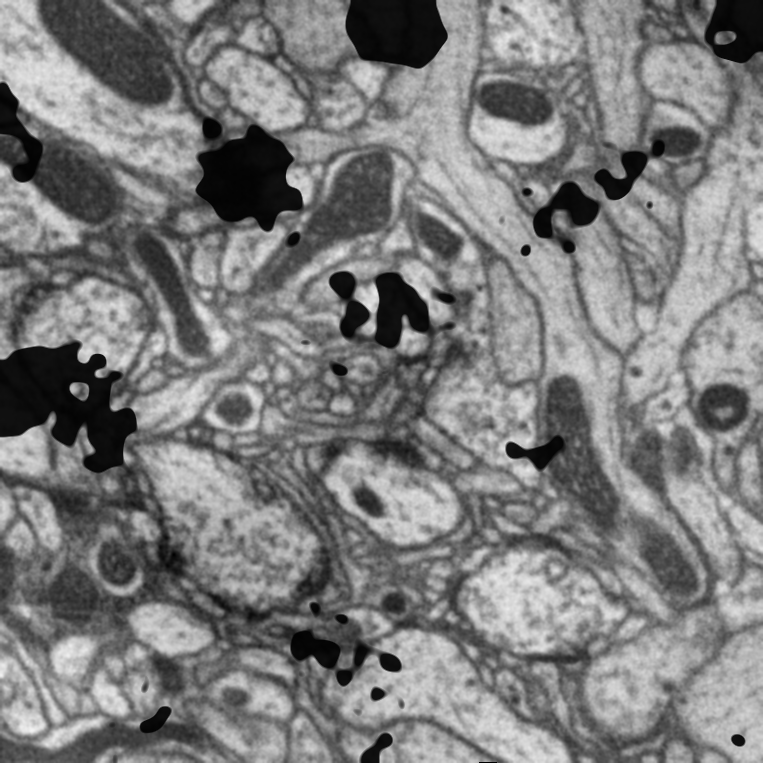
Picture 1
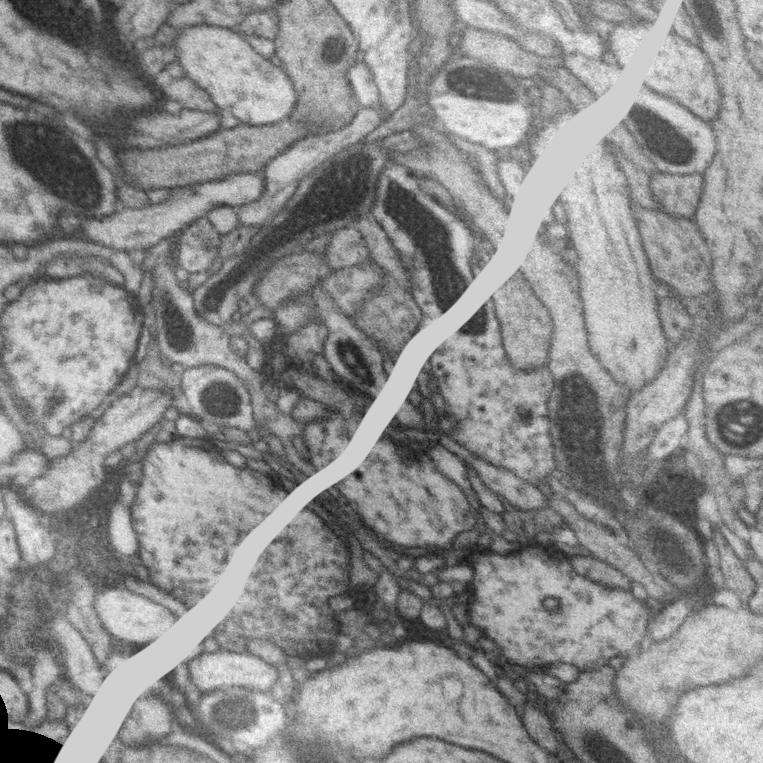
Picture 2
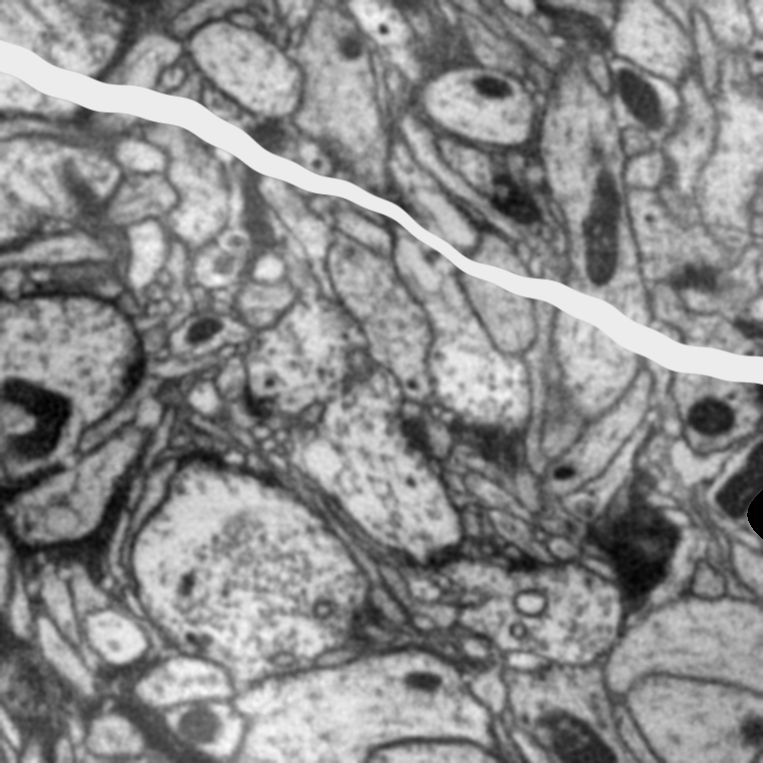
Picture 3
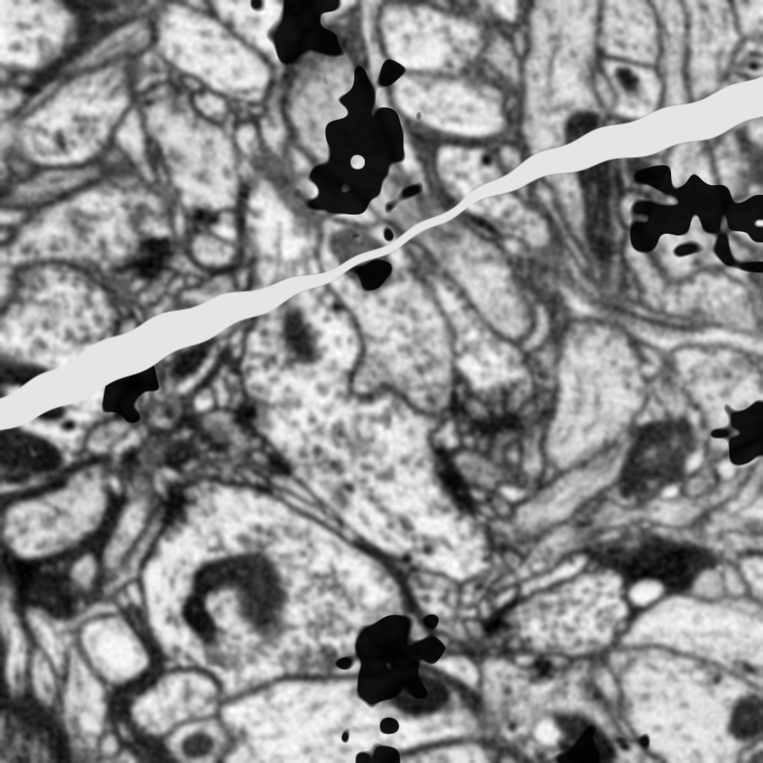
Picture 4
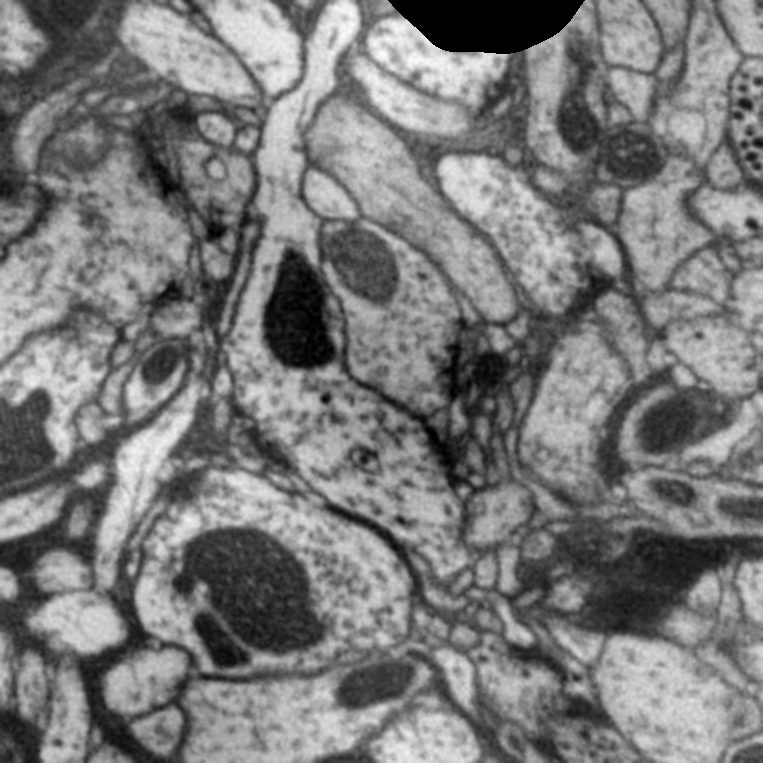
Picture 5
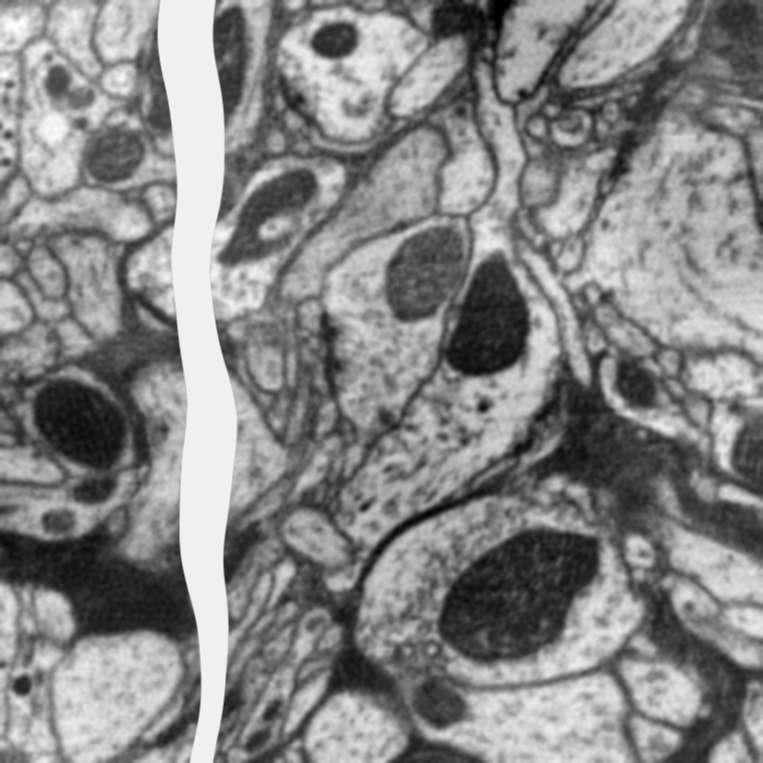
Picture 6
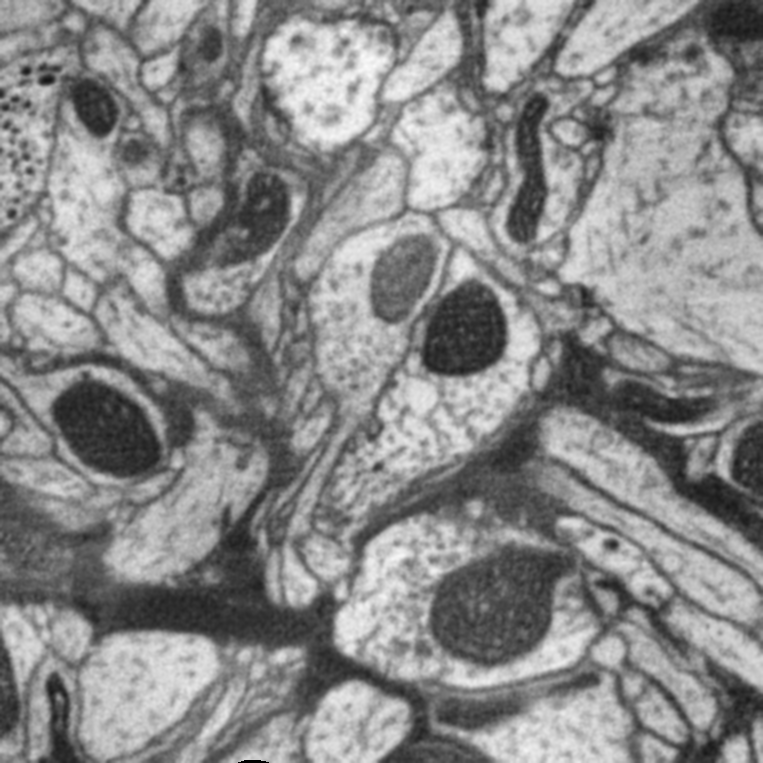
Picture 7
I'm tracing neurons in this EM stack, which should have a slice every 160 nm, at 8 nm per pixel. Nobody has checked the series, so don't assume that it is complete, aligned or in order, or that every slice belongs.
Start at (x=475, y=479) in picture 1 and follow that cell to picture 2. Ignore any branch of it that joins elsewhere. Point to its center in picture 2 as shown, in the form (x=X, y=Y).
(x=515, y=492)

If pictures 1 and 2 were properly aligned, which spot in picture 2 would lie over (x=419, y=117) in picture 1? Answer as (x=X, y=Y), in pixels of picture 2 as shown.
(x=404, y=105)

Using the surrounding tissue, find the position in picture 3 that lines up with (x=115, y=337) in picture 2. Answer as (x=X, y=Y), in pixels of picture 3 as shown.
(x=119, y=349)

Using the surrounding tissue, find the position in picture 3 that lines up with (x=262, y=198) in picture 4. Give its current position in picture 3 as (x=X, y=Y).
(x=264, y=216)

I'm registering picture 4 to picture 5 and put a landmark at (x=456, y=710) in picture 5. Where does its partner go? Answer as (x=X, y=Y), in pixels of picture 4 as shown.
(x=465, y=730)

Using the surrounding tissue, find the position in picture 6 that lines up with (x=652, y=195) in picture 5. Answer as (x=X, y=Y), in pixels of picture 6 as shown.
(x=88, y=195)

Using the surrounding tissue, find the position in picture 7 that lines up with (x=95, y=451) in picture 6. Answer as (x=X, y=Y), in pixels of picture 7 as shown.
(x=114, y=451)

